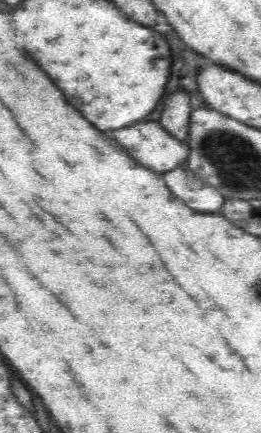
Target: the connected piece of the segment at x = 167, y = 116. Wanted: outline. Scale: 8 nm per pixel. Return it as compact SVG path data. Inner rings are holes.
M174 90L172 95L164 101L160 125L174 138L186 141L189 135L190 113L192 113L192 102L188 92Z

